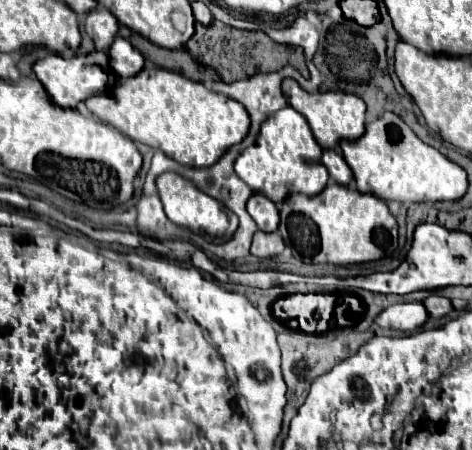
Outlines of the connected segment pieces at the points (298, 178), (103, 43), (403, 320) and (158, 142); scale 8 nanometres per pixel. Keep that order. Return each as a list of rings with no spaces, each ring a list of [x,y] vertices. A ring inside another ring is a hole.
[[[284,107],[262,123],[256,143],[240,153],[234,169],[252,191],[262,191],[274,203],[282,203],[290,193],[316,195],[326,187],[328,171],[322,165],[320,155],[322,147],[314,141],[306,119],[292,107]]]
[[[96,7],[86,15],[84,27],[88,37],[94,41],[96,49],[108,51],[118,31],[118,19],[110,11],[106,11],[106,7]]]
[[[418,301],[414,303],[396,303],[384,309],[384,313],[378,315],[376,323],[384,329],[398,329],[398,331],[414,331],[422,327],[430,319],[426,307]]]
[[[146,65],[138,75],[124,79],[110,93],[92,95],[84,103],[100,121],[120,129],[132,141],[160,149],[170,159],[190,167],[214,165],[228,147],[246,137],[250,127],[250,117],[242,103],[156,65]]]

